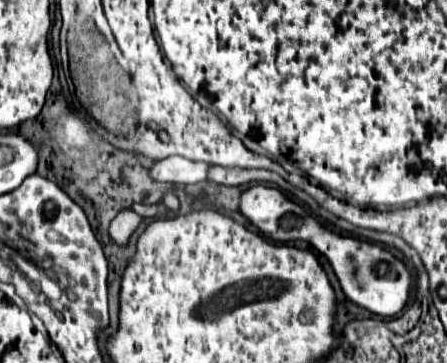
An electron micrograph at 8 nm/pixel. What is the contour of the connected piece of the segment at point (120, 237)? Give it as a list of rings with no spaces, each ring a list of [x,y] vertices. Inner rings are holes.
[[[131,209],[120,211],[118,217],[110,223],[110,237],[116,241],[116,245],[126,247],[128,245],[128,237],[136,231],[136,227],[142,223],[142,215],[134,213]]]

